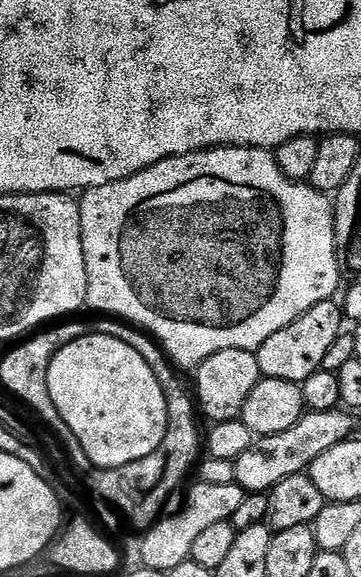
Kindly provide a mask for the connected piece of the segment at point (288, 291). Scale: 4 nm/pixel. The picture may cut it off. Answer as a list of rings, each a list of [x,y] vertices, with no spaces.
[[[213,146],[210,150],[195,150],[192,154],[183,154],[182,156],[174,156],[173,158],[162,160],[158,164],[154,164],[150,168],[146,168],[142,172],[138,172],[121,182],[83,191],[79,203],[82,252],[86,256],[86,272],[88,273],[87,305],[89,307],[93,306],[96,310],[101,310],[101,315],[115,316],[125,323],[135,324],[137,327],[143,328],[156,342],[162,344],[164,353],[180,368],[181,366],[189,366],[189,368],[201,366],[206,359],[218,352],[226,352],[227,350],[250,350],[255,352],[259,350],[262,344],[266,344],[266,340],[270,340],[270,336],[274,336],[274,332],[282,332],[282,328],[286,328],[294,320],[298,320],[306,312],[310,312],[310,308],[314,308],[314,304],[329,301],[335,295],[332,293],[340,286],[342,271],[340,269],[340,261],[336,255],[336,212],[333,199],[320,190],[315,190],[308,182],[295,182],[286,177],[282,172],[282,168],[278,168],[276,155],[271,150],[259,150],[256,146]]]

